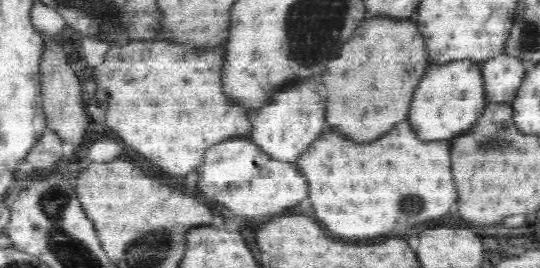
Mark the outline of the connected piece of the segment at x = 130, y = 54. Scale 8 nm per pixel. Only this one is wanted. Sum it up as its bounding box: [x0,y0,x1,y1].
[93,41,252,175]

